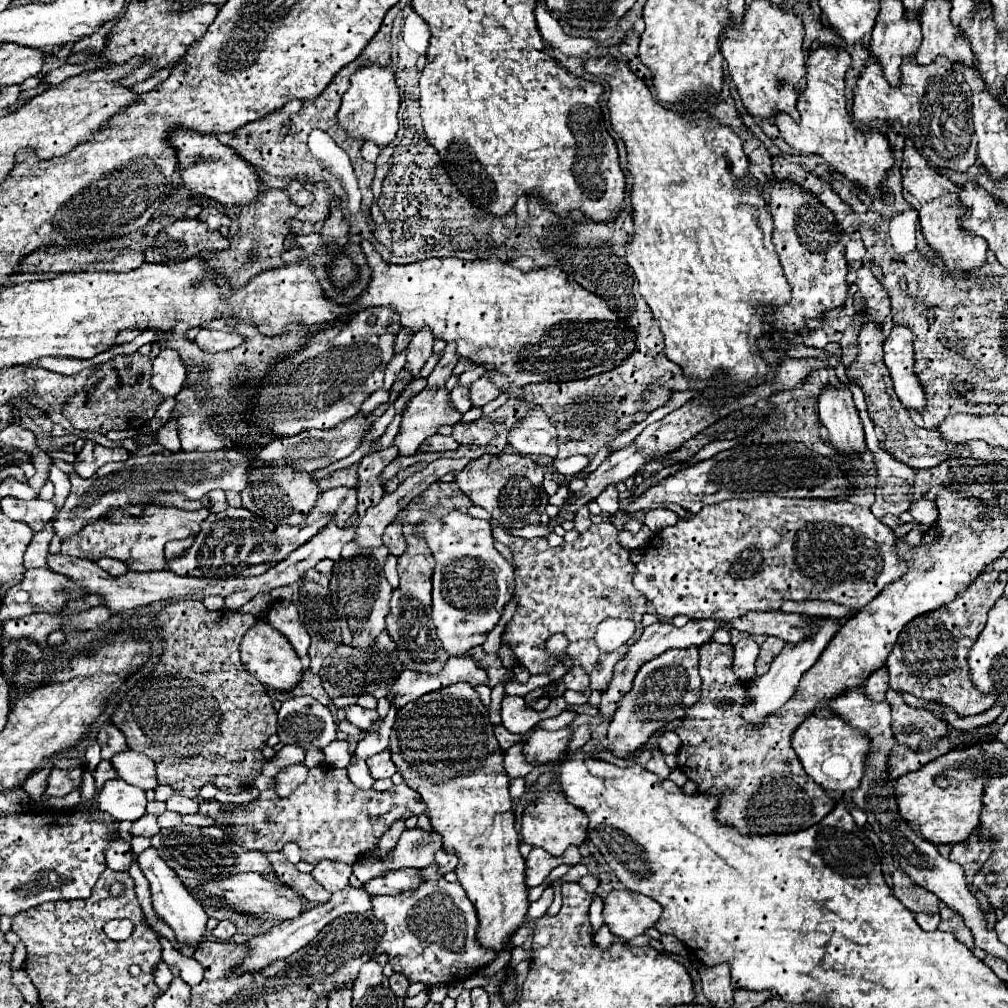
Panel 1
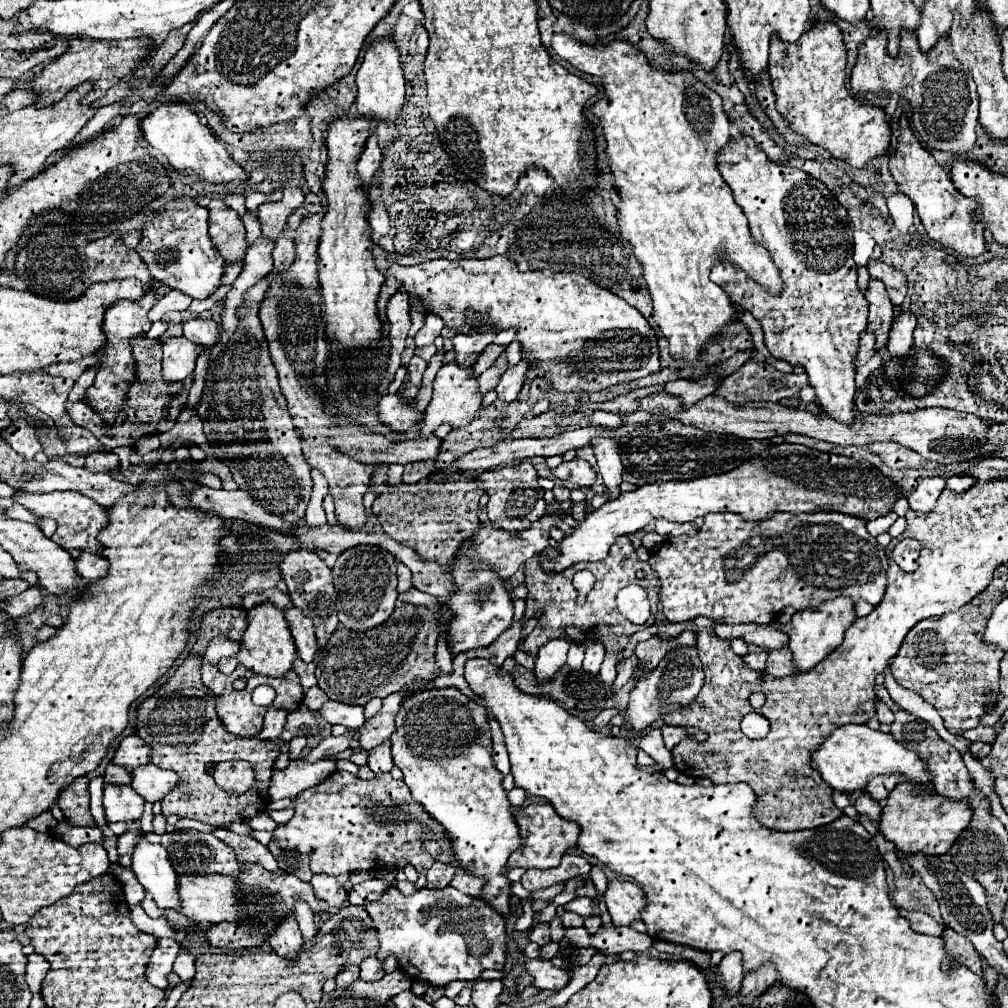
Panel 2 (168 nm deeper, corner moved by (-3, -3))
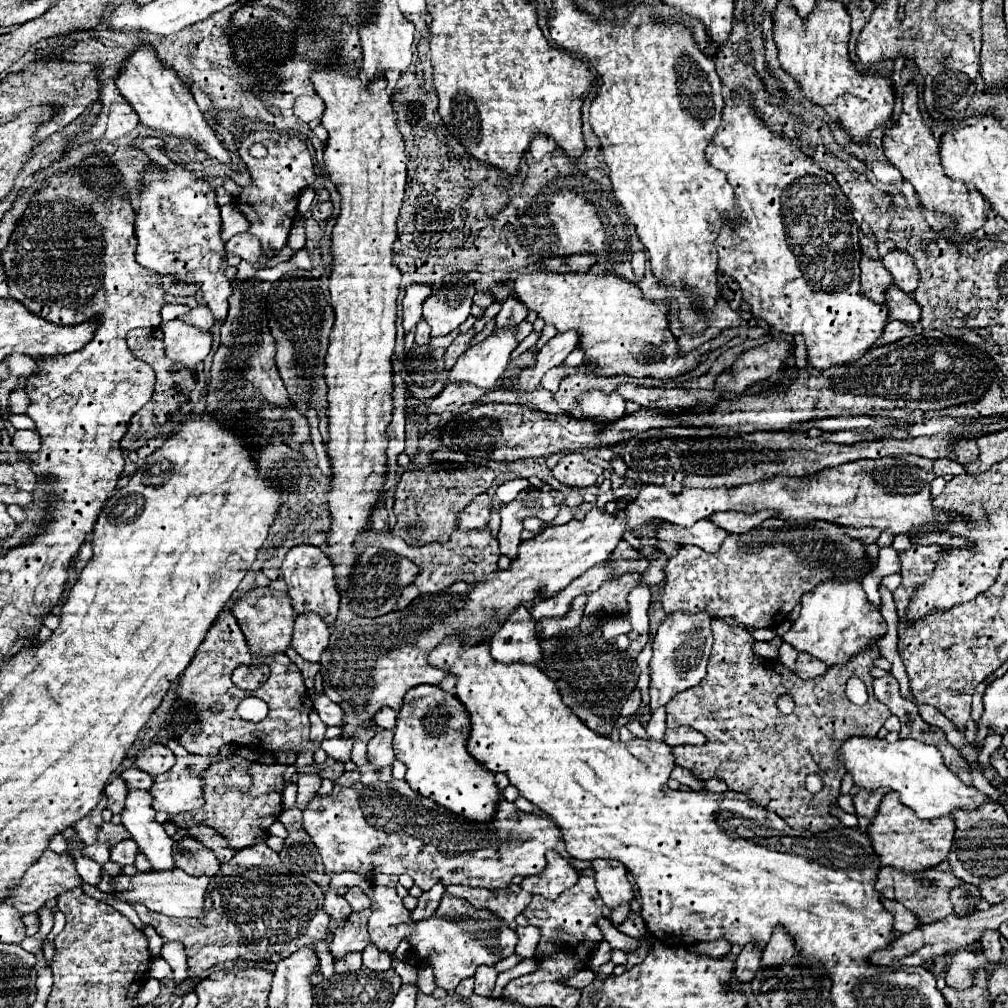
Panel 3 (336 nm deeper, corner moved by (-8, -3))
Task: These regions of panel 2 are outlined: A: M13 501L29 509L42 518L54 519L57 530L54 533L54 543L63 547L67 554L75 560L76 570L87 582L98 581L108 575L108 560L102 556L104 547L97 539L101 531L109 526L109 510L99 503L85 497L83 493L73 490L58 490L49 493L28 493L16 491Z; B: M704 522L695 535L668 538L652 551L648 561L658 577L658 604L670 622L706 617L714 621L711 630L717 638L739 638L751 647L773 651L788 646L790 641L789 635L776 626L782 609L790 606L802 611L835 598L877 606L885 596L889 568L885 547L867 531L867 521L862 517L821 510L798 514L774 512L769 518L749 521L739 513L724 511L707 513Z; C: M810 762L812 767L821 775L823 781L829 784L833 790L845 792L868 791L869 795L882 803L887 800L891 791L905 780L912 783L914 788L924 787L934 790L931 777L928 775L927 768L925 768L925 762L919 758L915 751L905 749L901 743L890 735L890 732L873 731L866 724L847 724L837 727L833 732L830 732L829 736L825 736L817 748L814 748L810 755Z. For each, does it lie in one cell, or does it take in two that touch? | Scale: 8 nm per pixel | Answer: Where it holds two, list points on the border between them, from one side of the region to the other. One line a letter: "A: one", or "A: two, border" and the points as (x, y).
A: two, border (101, 556), (85, 552), (81, 553), (76, 560)
B: two, border (714, 622), (718, 619), (725, 622), (776, 622)
C: two, border (905, 779), (902, 774), (896, 772), (879, 774), (868, 783), (864, 790)

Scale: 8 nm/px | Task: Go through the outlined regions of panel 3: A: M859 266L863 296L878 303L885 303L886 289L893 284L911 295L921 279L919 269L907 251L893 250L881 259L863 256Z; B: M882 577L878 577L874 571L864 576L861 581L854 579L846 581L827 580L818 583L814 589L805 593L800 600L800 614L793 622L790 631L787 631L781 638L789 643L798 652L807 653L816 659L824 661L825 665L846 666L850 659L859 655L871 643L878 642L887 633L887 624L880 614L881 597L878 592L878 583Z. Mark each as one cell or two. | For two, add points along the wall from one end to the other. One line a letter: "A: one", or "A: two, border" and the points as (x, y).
A: two, border (881, 259), (883, 266), (891, 275), (893, 283)
B: two, border (861, 581), (860, 583), (866, 596), (878, 608)

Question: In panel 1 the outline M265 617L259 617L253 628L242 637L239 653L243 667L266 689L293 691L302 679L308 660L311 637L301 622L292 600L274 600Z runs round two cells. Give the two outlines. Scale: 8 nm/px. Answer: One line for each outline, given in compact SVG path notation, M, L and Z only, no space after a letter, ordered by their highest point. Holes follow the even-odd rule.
M274 600L272 604L265 619L288 639L301 661L306 662L311 637L300 620L297 607L292 600Z
M259 617L253 628L249 628L242 637L239 653L243 667L258 679L266 689L273 691L293 691L302 679L305 662L296 655L296 651L281 632L273 628L265 617Z

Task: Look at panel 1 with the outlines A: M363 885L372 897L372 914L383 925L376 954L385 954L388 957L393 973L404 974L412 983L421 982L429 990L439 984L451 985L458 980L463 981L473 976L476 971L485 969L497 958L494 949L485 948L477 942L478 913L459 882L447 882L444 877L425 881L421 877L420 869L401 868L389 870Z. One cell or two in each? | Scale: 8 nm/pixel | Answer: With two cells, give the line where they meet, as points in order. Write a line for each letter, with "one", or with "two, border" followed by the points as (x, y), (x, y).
A: two, border (425, 881), (413, 889), (399, 891), (394, 894), (379, 894), (372, 897)

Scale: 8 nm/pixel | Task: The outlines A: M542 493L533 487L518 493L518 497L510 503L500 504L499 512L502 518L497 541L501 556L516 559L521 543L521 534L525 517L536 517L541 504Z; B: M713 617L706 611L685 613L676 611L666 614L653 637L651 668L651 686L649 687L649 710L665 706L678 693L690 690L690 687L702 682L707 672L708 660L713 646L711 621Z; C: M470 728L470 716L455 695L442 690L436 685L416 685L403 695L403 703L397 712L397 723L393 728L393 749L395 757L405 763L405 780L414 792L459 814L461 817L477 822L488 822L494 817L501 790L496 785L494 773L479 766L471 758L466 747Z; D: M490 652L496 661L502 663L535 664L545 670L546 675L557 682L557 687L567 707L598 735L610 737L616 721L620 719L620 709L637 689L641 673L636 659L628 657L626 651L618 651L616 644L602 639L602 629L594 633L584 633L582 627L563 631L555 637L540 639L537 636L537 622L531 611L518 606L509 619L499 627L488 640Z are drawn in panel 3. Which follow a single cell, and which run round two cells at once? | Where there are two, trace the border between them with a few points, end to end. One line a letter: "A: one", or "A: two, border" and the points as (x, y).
A: one
B: one
C: one
D: two, border (541, 639), (540, 647), (545, 669)

